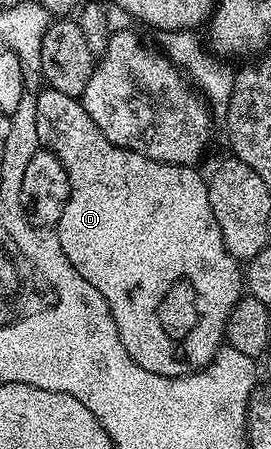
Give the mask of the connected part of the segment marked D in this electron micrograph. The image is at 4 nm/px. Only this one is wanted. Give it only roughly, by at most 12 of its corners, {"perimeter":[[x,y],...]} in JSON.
{"perimeter":[[34,99],[56,225],[124,350],[201,372],[244,272],[194,166]]}

